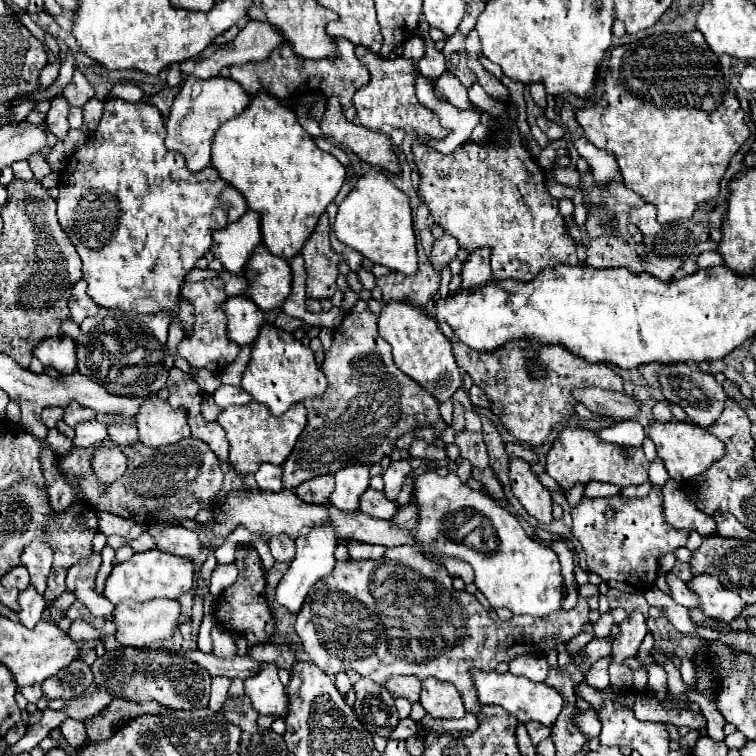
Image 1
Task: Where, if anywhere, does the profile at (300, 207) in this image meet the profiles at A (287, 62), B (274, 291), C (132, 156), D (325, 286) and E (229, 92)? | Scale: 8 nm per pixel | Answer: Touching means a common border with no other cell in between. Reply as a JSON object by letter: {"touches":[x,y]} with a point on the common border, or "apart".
{"A":{"touches":[267,92]},"B":{"touches":[273,253]},"C":{"touches":[219,174]},"D":{"touches":[312,231]},"E":{"touches":[222,124]}}

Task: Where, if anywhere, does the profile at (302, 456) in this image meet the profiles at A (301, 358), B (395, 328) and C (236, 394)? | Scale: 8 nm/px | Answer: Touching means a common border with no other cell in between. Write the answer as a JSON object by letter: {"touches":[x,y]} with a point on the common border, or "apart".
{"A":{"touches":[324,390]},"B":{"touches":[399,368]},"C":"apart"}

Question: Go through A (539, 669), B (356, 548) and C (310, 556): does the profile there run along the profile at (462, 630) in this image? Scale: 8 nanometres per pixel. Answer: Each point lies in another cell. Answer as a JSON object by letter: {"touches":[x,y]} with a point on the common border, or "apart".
{"A":{"touches":[525,654]},"B":{"touches":[369,559]},"C":{"touches":[313,585]}}

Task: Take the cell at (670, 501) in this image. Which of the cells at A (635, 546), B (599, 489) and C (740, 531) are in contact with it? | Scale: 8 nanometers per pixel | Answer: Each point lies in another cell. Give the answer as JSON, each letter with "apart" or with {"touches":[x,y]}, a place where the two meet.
{"A":{"touches":[664,516]},"B":"apart","C":{"touches":[715,524]}}

